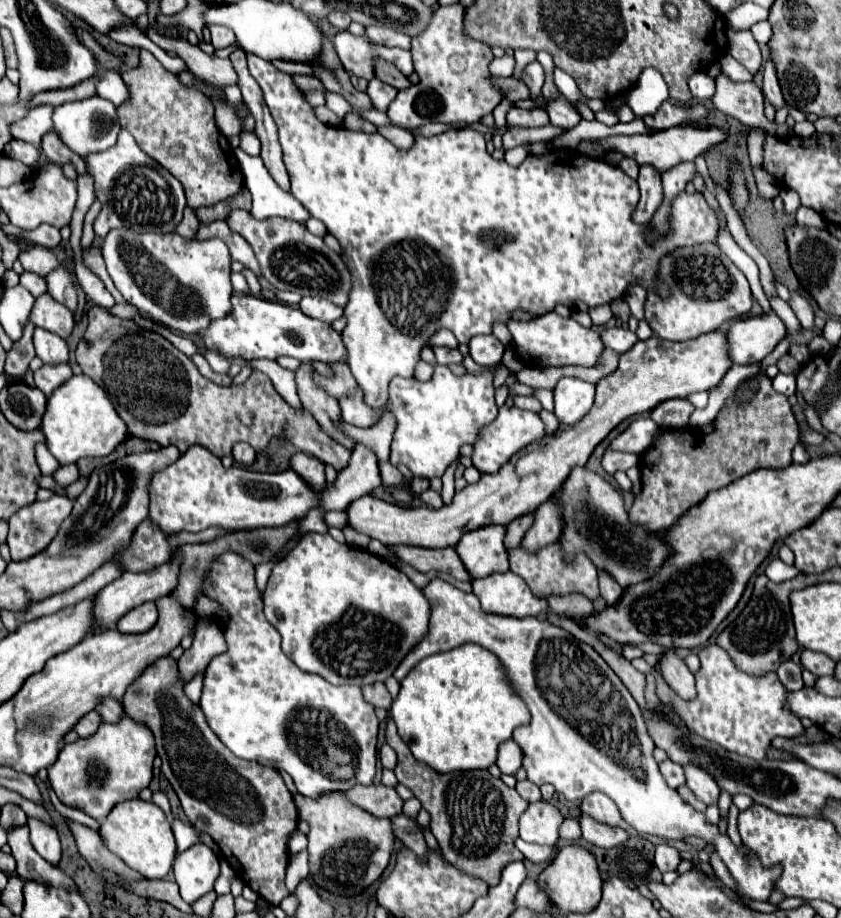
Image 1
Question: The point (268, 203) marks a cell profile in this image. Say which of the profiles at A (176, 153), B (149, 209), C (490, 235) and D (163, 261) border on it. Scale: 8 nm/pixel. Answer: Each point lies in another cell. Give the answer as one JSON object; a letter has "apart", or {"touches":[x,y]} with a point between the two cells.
{"A":{"touches":[239,167]},"B":"apart","C":{"touches":[300,202]},"D":"apart"}

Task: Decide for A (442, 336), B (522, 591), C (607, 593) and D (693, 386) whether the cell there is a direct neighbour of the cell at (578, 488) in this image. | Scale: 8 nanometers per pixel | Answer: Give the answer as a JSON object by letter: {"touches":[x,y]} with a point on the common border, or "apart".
{"A":"apart","B":"apart","C":{"touches":[614,579]},"D":{"touches":[568,476]}}

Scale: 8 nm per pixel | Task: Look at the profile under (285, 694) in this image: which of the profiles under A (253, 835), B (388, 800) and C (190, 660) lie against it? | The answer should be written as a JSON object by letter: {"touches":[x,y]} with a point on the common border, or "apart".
{"A":{"touches":[227,746]},"B":{"touches":[358,784]},"C":{"touches":[223,639]}}

